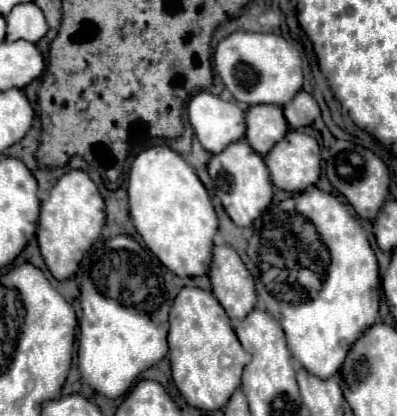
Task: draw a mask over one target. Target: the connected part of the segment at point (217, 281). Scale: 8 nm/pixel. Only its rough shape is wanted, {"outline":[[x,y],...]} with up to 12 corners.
{"outline":[[214,246],[212,292],[232,320],[256,304],[254,278],[234,248]]}

